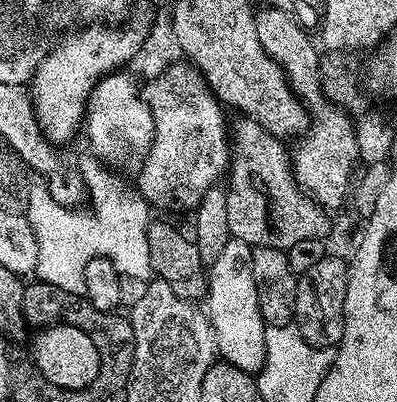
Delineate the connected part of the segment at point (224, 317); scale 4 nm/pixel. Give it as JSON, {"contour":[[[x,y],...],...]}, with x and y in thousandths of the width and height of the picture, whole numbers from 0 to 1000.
{"contour":[[[584,595],[521,669],[521,786],[537,816],[554,896],[572,898],[640,933],[655,928],[668,900],[668,821],[662,784],[652,774],[652,734],[642,714],[637,662],[640,612]]]}

